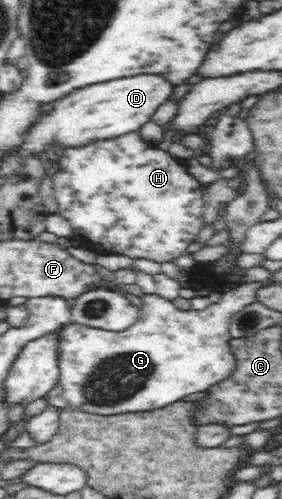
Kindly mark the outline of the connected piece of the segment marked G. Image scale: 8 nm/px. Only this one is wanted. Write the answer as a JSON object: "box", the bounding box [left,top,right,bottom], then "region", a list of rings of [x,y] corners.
{"box":[45,283,259,416],"region":[[[259,283],[240,284],[228,289],[227,292],[214,298],[212,303],[204,310],[178,309],[178,305],[174,305],[174,301],[166,300],[157,294],[144,294],[143,306],[141,307],[141,317],[134,325],[130,325],[128,329],[121,332],[111,332],[98,328],[91,328],[82,324],[70,323],[61,331],[61,356],[59,357],[60,377],[57,386],[45,395],[47,403],[50,406],[65,408],[66,406],[74,406],[87,411],[91,414],[99,416],[113,416],[118,414],[129,414],[136,412],[149,412],[155,409],[165,408],[167,405],[174,404],[186,395],[192,393],[200,393],[201,391],[208,391],[213,385],[220,384],[228,381],[231,375],[237,368],[236,358],[234,357],[233,350],[230,347],[231,337],[229,332],[229,323],[232,321],[232,315],[242,311],[246,305],[256,302],[255,291],[258,289]]]}

